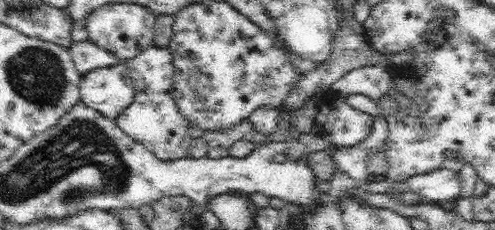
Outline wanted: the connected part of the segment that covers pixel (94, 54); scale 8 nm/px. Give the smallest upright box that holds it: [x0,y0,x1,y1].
[69,39,120,78]

